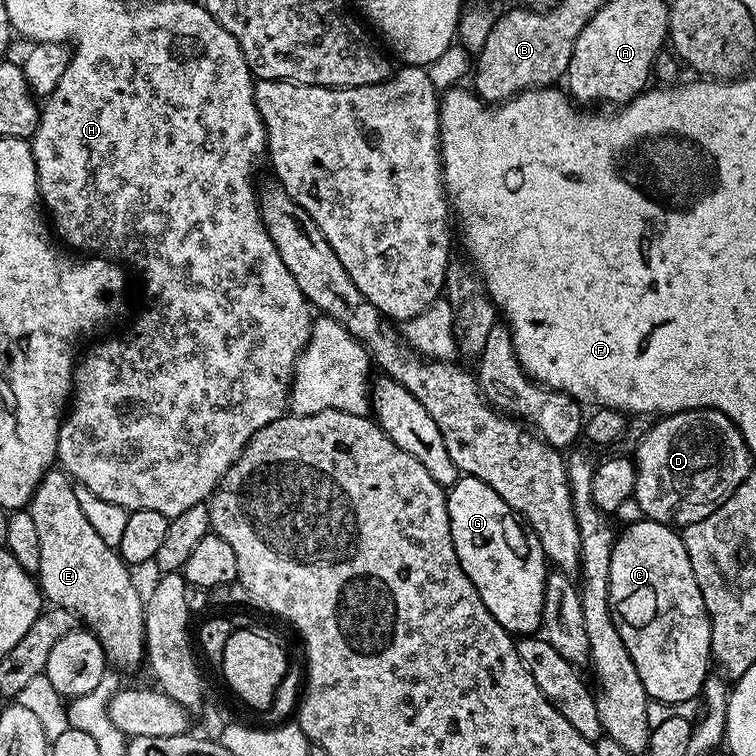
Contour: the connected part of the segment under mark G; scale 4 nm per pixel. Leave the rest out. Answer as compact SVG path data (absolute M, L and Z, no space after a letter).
M461 475L460 479L447 489L446 495L454 550L458 554L460 568L466 570L466 578L470 578L474 590L478 590L478 598L482 598L486 610L490 610L492 617L509 634L535 633L541 627L540 619L544 609L544 551L533 543L516 513L510 506L506 506L506 502L502 502L502 498L498 498L494 490L490 490L490 486L486 486L486 482L473 476Z

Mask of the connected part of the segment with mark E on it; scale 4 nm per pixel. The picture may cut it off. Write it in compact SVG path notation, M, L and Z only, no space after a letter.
M49 470L38 482L32 495L32 503L26 511L34 518L34 527L38 530L38 539L42 549L42 562L38 573L40 591L49 605L65 608L76 615L77 621L86 623L87 631L98 638L104 651L104 659L117 670L136 668L146 660L144 650L144 601L136 584L132 581L129 565L124 563L117 549L106 546L98 530L90 526L84 513L84 507L78 502L76 484L63 470Z

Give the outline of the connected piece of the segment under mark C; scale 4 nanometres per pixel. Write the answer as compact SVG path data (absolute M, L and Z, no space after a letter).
M643 518L627 525L624 533L612 541L612 569L608 583L608 598L612 601L612 617L618 634L642 678L649 700L663 704L681 704L696 700L704 691L712 658L712 619L708 617L705 599L694 578L690 558L686 554L684 537L675 527L657 520Z

